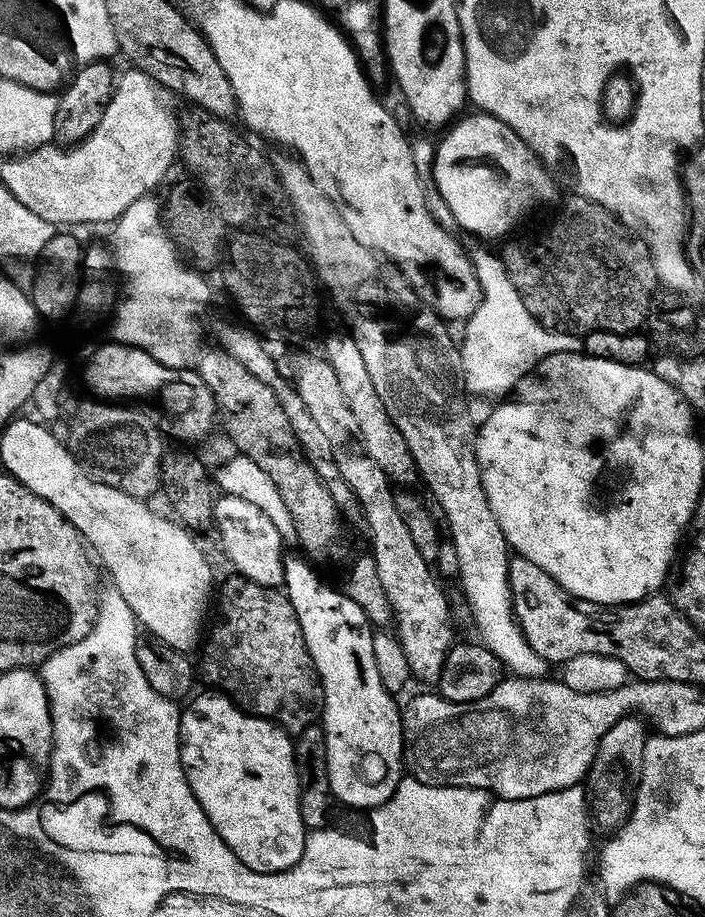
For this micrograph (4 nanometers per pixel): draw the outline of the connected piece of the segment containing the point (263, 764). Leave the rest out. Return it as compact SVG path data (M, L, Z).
M223 694L212 695L216 696L198 697L188 709L185 707L180 713L180 761L184 767L184 776L188 780L190 790L196 796L196 801L202 806L206 818L210 818L210 822L222 838L222 842L226 842L226 846L230 846L230 850L243 864L250 866L250 870L258 870L259 872L285 872L287 868L298 862L298 858L302 858L306 835L300 813L300 783L296 773L296 759L292 753L293 737L285 732L279 724L264 720L261 716L253 716L251 712L245 712L227 696Z

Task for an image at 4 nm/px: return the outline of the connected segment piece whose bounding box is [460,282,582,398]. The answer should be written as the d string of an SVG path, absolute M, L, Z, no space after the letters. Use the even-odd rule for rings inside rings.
M507 282L496 284L489 292L487 289L483 293L478 310L468 317L463 328L460 357L464 387L473 397L507 397L547 356L559 352L578 352L582 348L581 337L570 332L554 332L541 326L530 314L530 310L522 306L518 290L514 290Z

